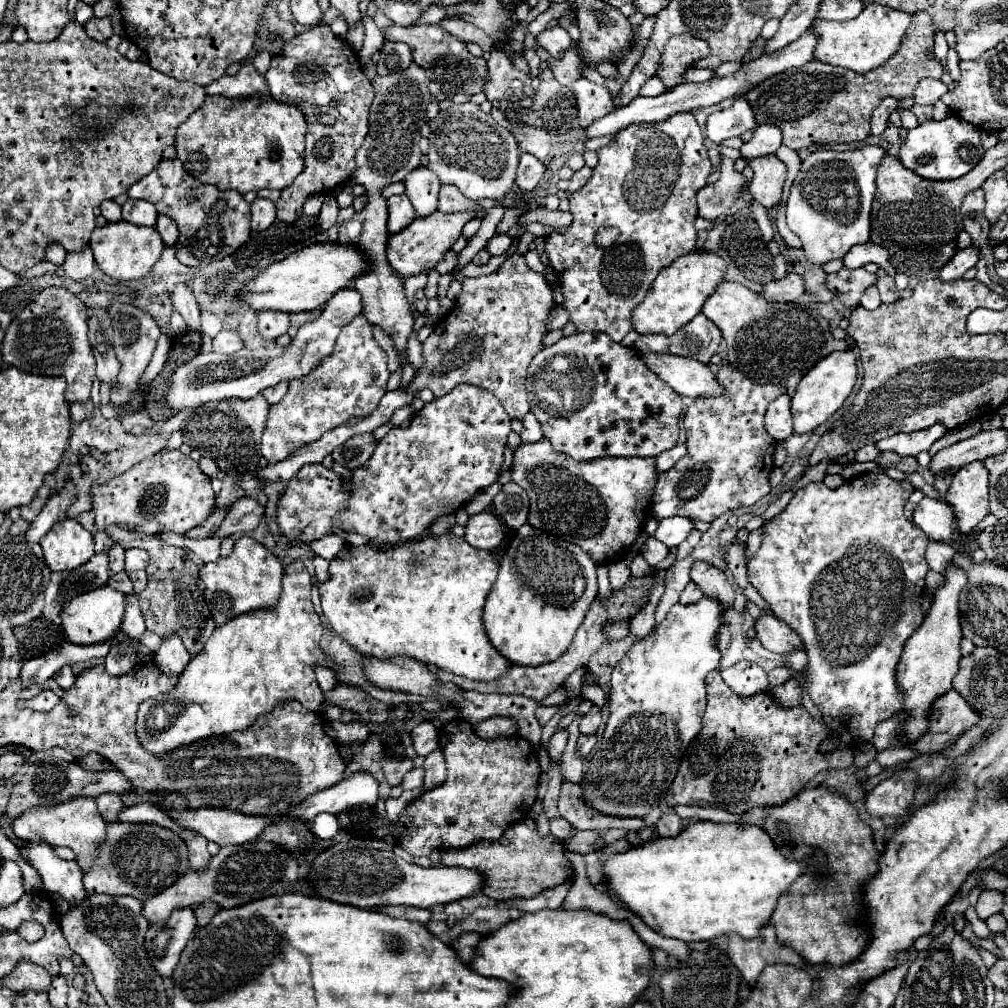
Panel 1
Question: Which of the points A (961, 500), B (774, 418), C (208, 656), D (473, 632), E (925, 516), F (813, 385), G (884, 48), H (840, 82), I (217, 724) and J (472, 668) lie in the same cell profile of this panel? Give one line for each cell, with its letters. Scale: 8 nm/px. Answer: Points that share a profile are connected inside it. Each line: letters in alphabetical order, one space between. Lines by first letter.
A
B
C I
D J
E
F
G
H

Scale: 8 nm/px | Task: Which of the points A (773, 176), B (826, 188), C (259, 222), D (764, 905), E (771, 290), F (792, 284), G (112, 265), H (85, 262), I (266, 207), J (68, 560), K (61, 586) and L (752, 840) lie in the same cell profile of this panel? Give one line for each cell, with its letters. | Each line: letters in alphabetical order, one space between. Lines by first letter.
A
B
C I
D L
E F
G
H
J
K

